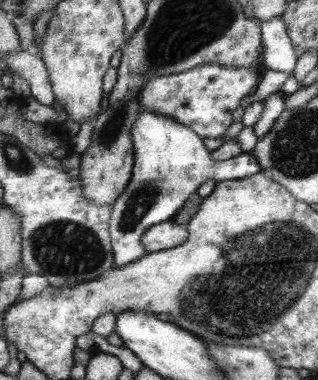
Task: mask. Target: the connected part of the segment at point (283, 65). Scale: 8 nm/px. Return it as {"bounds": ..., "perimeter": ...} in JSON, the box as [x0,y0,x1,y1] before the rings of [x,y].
{"bounds":[260,17,299,73],"perimeter":[[[277,17],[272,21],[260,22],[260,26],[263,45],[260,64],[264,66],[264,70],[293,73],[299,57],[288,35],[286,24],[281,17]]]}

